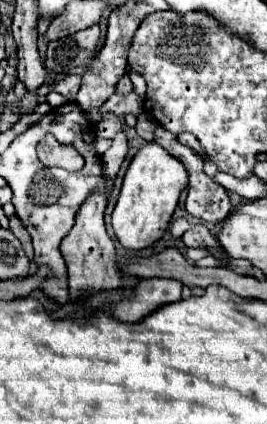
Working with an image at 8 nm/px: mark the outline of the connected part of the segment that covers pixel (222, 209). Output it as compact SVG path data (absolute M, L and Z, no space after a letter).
M161 125L155 129L155 141L157 141L165 151L169 151L171 155L175 155L175 157L185 165L185 169L187 169L187 173L189 173L189 193L187 193L187 201L185 201L187 213L193 215L193 217L197 217L197 219L201 219L201 221L205 221L205 223L221 223L221 221L225 221L225 219L231 215L229 195L227 195L227 191L225 191L221 185L217 185L213 179L209 179L209 177L205 175L205 171L203 171L203 157L197 155L193 149L181 145L181 143L177 141L177 137L175 137L171 131L167 131L165 127L161 127Z

